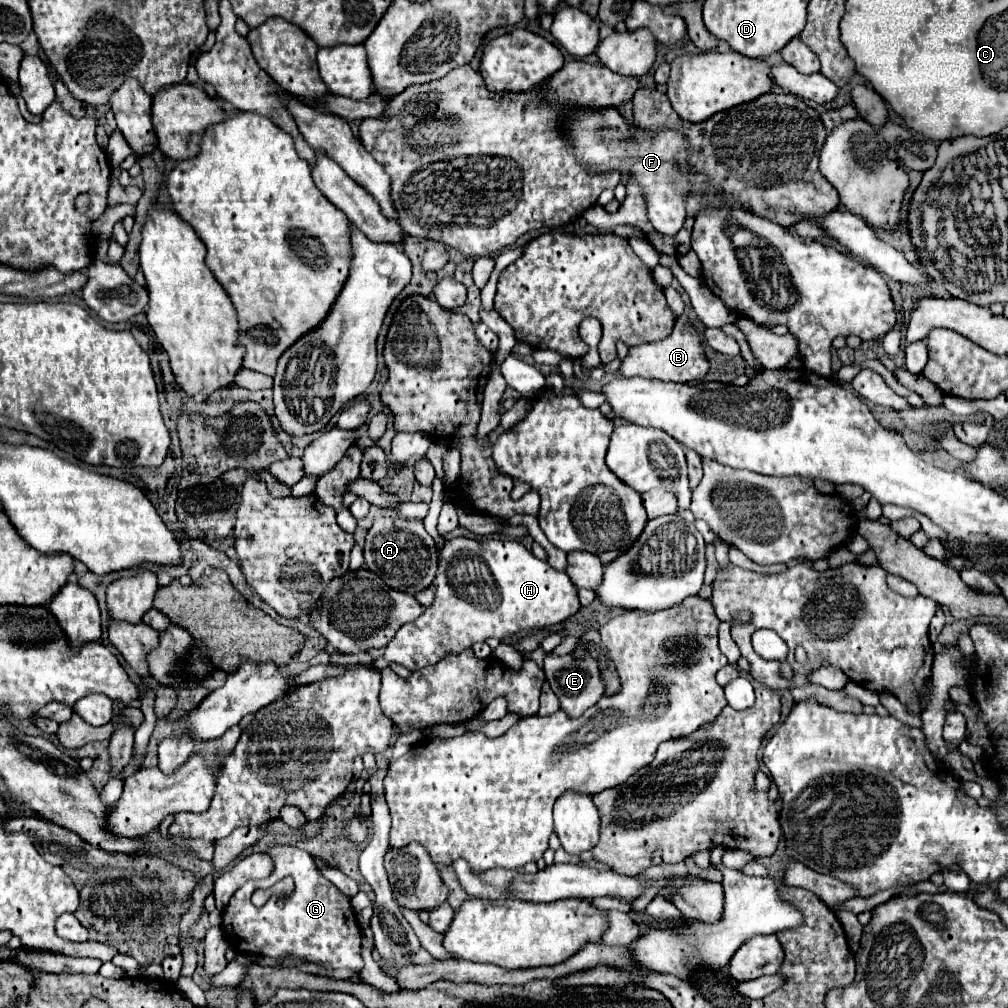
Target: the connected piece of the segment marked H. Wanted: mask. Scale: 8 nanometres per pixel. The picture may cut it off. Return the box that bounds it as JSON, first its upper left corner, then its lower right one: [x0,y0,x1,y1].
[372,538,580,670]

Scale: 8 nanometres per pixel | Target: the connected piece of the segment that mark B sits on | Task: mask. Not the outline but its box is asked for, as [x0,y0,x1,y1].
[620,314,710,382]

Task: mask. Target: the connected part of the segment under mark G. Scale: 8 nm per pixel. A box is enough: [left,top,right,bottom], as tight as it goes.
[222,846,364,972]

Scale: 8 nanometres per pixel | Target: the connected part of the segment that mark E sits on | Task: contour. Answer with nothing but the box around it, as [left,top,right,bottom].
[544,654,604,716]

